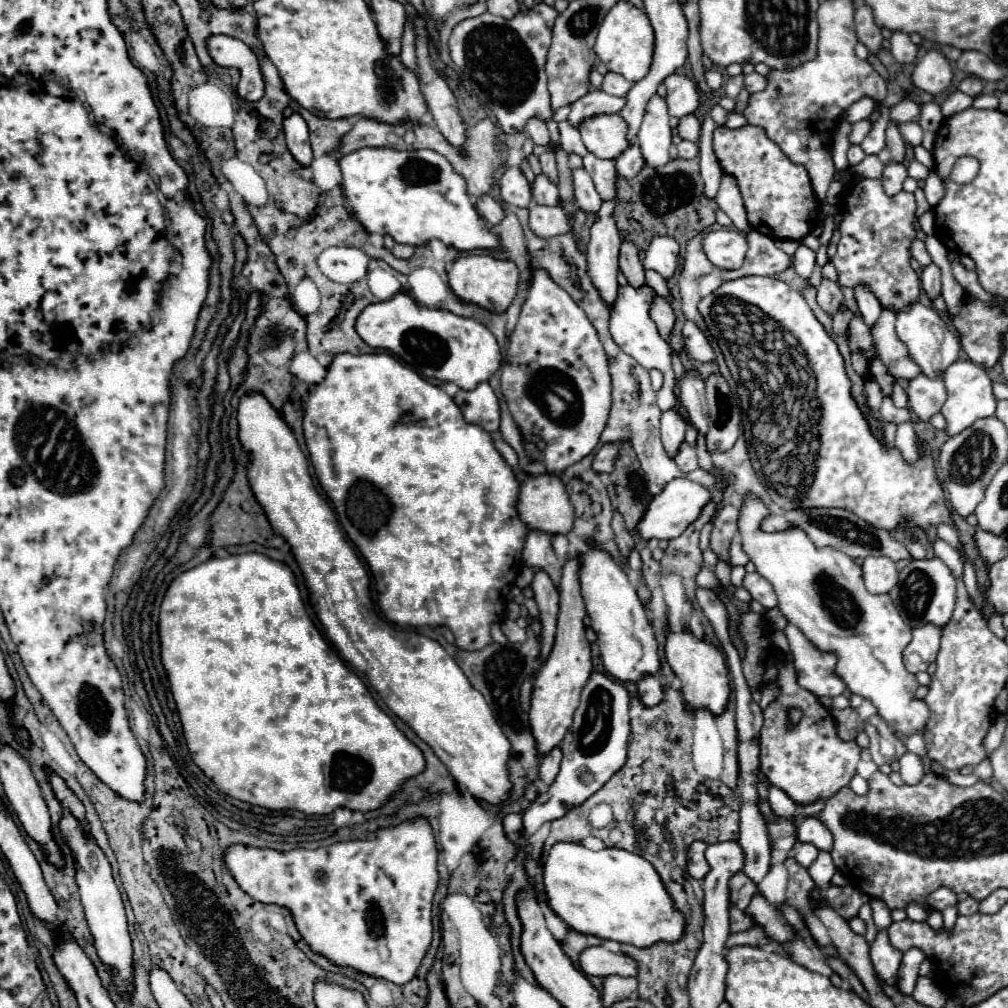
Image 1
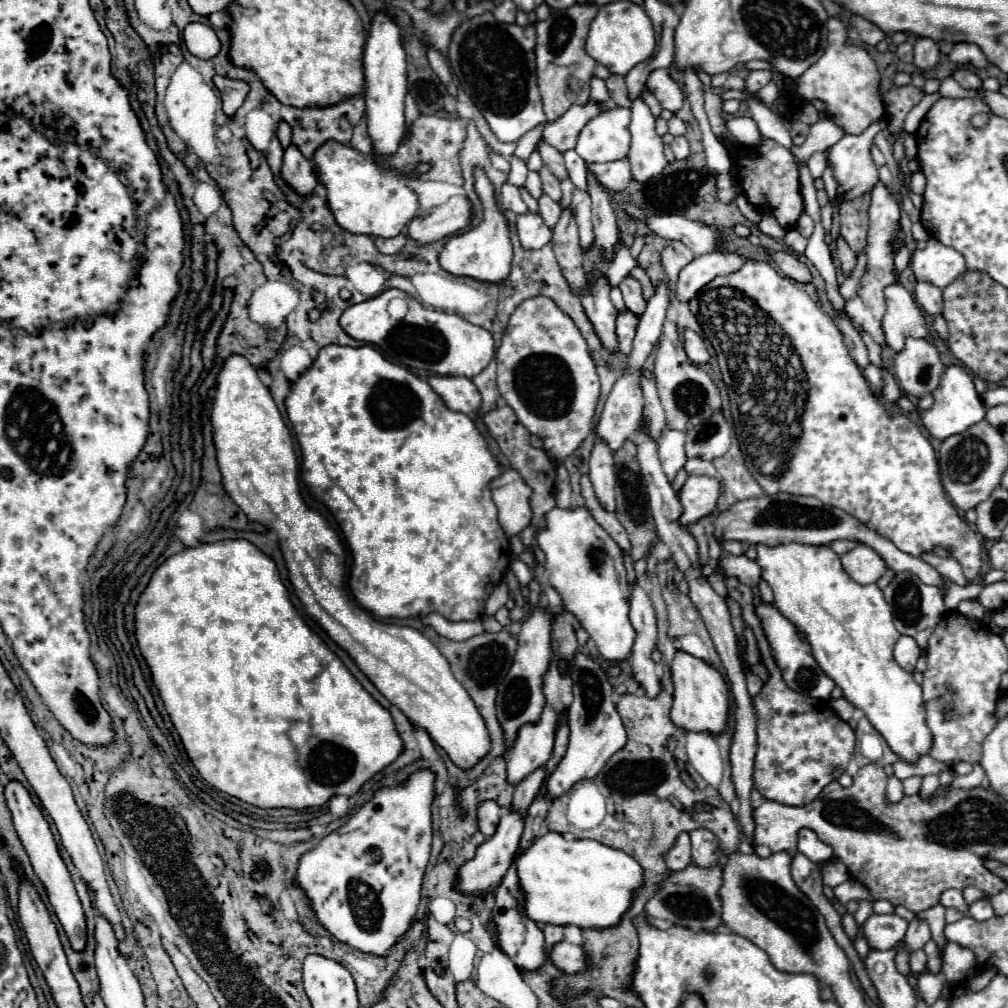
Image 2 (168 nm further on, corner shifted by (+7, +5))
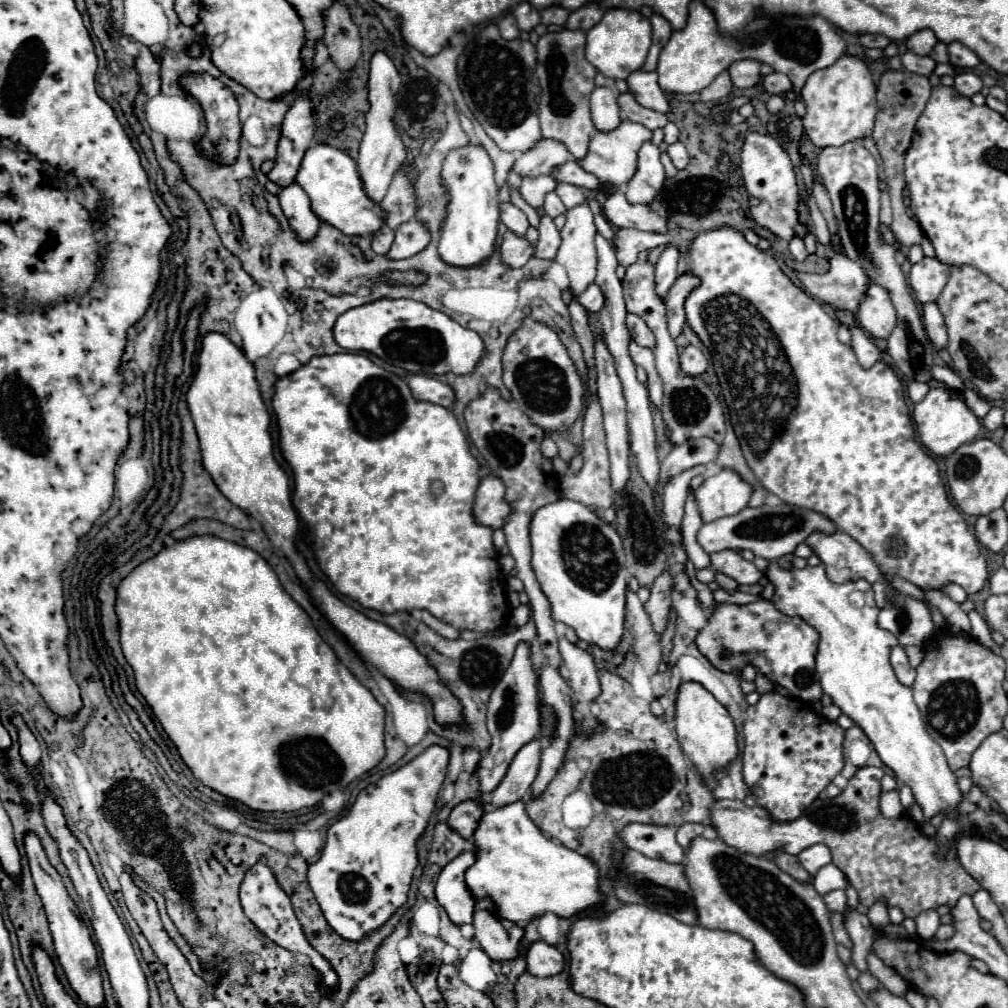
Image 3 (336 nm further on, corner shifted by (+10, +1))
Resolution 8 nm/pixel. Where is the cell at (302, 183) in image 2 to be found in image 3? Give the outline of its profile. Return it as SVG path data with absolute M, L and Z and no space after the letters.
M291 183L287 187L281 187L279 203L297 237L301 241L313 239L319 227L319 217L313 213L307 193L297 183Z

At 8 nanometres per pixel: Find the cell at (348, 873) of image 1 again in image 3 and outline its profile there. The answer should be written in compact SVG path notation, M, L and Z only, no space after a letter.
M429 747L419 757L415 757L405 767L381 777L377 783L365 787L349 813L335 821L327 831L327 841L321 857L309 865L307 881L315 899L335 933L347 941L361 941L365 935L383 927L389 917L407 901L409 887L413 881L413 871L419 865L417 841L425 833L429 817L437 803L437 793L445 779L449 751L443 747Z

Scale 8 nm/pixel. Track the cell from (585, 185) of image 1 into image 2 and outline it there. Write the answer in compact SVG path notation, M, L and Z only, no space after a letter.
M574 191L572 199L572 215L578 223L580 229L580 247L590 249L594 243L594 233L592 233L592 221L590 221L590 195L586 191Z

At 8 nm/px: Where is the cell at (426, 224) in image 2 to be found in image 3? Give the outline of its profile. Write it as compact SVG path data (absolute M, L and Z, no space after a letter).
M411 219L399 225L395 233L393 247L389 251L389 259L407 259L417 255L429 245L429 229L419 219Z

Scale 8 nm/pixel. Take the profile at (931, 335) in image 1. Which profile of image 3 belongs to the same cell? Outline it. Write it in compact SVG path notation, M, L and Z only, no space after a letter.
M871 285L855 319L859 327L871 333L875 339L887 339L889 331L893 331L897 325L897 313L893 311L889 291L885 291L881 285Z

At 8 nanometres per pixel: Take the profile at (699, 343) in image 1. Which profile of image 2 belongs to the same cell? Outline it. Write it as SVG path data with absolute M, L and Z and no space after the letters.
M684 331L684 349L686 349L686 355L692 363L700 365L700 363L706 363L710 359L710 353L705 345L705 340L696 335L694 331Z

